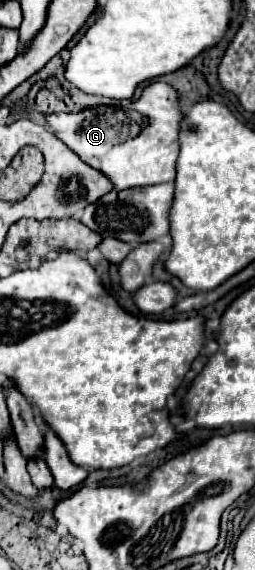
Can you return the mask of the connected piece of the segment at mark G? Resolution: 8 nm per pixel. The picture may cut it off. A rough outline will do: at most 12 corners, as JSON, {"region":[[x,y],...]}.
{"region":[[177,89],[63,113],[63,143],[115,189],[175,179]]}

